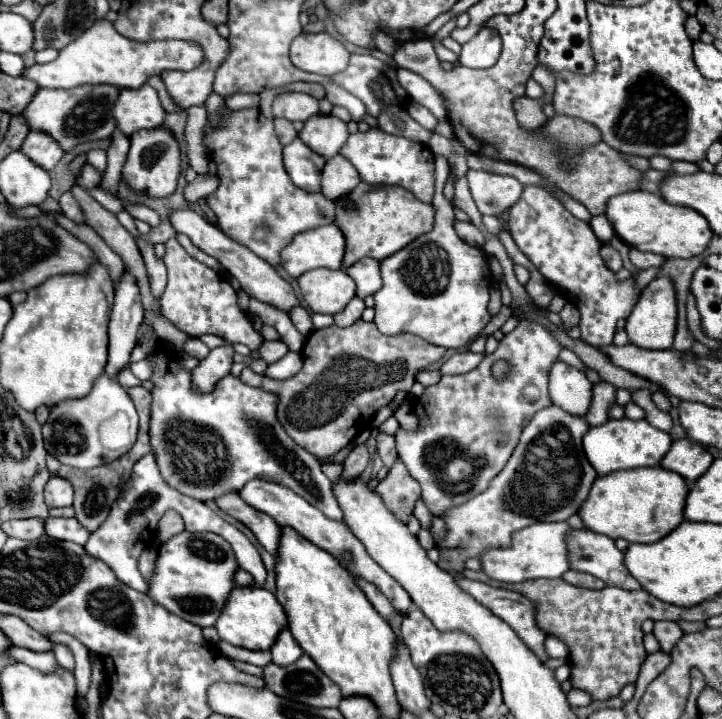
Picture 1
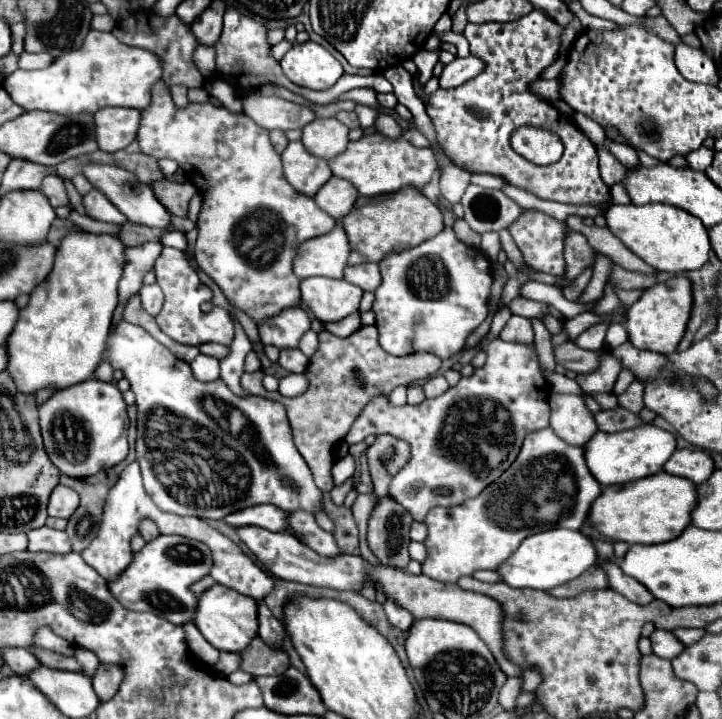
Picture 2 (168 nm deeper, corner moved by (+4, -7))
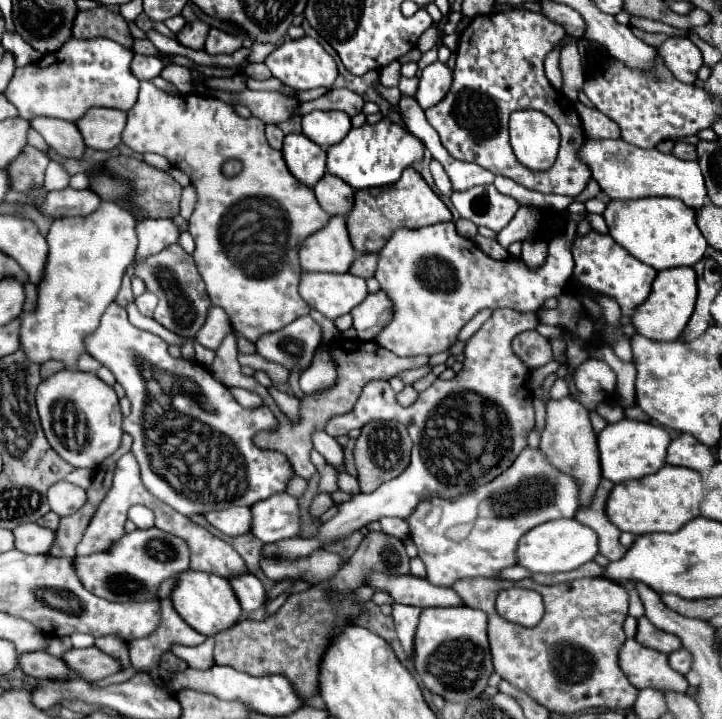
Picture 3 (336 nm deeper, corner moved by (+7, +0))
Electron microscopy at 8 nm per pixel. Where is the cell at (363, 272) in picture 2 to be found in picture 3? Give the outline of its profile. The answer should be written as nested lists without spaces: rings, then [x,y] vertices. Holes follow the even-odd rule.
[[[359,254],[351,266],[351,274],[357,274],[361,278],[371,278],[375,274],[375,268],[377,268],[377,260],[379,256],[377,254]]]

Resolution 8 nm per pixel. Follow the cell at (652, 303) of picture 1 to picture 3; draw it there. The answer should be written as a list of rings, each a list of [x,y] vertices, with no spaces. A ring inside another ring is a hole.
[[[693,268],[661,270],[653,282],[649,298],[645,300],[645,304],[641,304],[641,308],[637,308],[631,322],[637,330],[637,334],[641,334],[645,338],[665,340],[665,342],[677,340],[677,336],[687,326],[687,322],[693,314],[695,298],[697,298],[697,282],[695,282],[695,270]]]

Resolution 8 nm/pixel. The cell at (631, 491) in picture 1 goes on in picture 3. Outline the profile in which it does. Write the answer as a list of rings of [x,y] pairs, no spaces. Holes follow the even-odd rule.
[[[665,464],[659,472],[641,480],[615,484],[609,494],[609,520],[621,530],[635,536],[651,532],[677,532],[689,520],[699,516],[703,502],[703,476],[691,468]]]

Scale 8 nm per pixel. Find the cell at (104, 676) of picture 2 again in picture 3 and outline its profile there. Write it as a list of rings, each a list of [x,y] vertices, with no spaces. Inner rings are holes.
[[[109,634],[109,636],[101,636],[101,638],[97,638],[97,640],[95,640],[95,646],[97,646],[99,650],[103,650],[105,654],[109,654],[109,656],[121,660],[121,662],[123,662],[123,668],[129,666],[127,642],[125,642],[125,640],[119,640],[117,636]]]

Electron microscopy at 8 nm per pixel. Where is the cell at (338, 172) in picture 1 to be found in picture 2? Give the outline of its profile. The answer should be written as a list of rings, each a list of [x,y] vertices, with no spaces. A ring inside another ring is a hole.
[[[330,177],[322,185],[322,189],[314,195],[314,201],[322,211],[328,211],[328,215],[332,215],[334,219],[342,219],[352,209],[356,197],[358,191],[350,181],[340,177]]]

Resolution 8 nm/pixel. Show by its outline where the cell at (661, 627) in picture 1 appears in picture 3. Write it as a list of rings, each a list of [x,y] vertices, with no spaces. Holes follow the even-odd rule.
[[[641,616],[641,618],[637,620],[637,636],[635,636],[635,640],[637,640],[641,646],[659,650],[659,652],[663,652],[663,654],[671,654],[671,652],[675,652],[675,650],[681,648],[681,640],[677,640],[677,636],[659,630],[659,628],[653,626],[645,616]]]

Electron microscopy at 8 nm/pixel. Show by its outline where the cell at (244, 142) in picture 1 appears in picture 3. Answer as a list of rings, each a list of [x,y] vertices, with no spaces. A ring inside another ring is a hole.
[[[143,80],[139,100],[127,112],[123,144],[141,154],[155,152],[191,178],[191,184],[197,192],[195,212],[189,218],[189,232],[197,244],[193,258],[207,286],[211,304],[227,312],[235,332],[255,344],[263,334],[277,332],[311,312],[309,304],[305,304],[297,290],[301,280],[297,252],[307,236],[329,222],[329,214],[319,206],[313,190],[295,180],[283,160],[283,154],[267,144],[265,124],[259,118],[241,118],[233,106],[221,104],[209,96],[171,96],[153,86],[149,80]],[[231,158],[239,160],[243,170],[241,174],[227,178],[221,174],[221,164]]]

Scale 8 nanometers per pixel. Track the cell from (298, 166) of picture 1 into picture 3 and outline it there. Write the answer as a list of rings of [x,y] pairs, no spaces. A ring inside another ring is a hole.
[[[303,134],[285,136],[283,156],[291,174],[309,188],[313,188],[325,174],[325,150]]]

